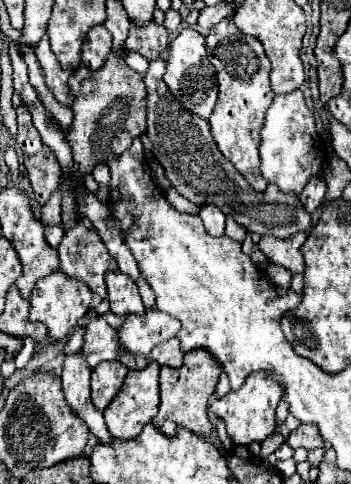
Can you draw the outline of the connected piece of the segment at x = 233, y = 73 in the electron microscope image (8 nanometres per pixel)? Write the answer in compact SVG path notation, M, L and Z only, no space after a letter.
M232 16L224 18L220 24L210 28L206 36L206 50L216 70L218 90L220 90L214 112L208 118L212 136L218 144L218 150L236 166L236 170L246 178L246 182L254 190L262 192L266 188L266 180L260 174L258 146L260 146L260 128L264 122L264 114L274 100L270 88L270 70L272 70L270 60L256 38L242 34L234 26Z

